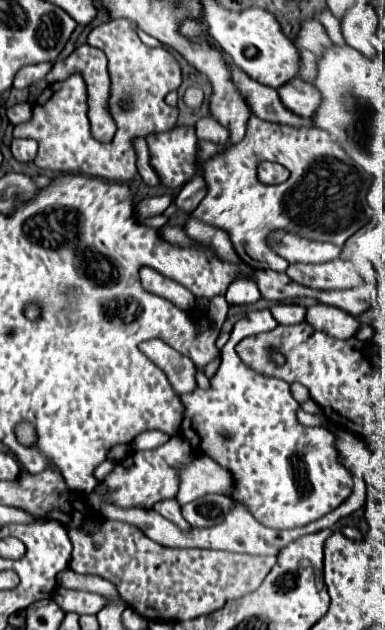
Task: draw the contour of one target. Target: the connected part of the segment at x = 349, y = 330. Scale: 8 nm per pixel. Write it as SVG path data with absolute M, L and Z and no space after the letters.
M313 304L307 308L305 322L309 322L315 330L321 330L333 338L347 340L355 336L359 330L359 320L351 314L345 314L343 310L337 310L327 304Z

